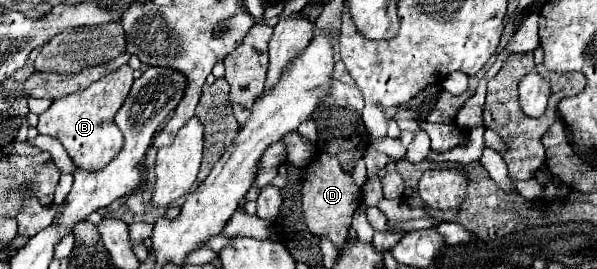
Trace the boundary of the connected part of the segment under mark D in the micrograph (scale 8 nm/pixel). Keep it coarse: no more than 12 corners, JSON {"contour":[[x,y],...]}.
{"contour":[[315,155],[303,185],[311,233],[347,241],[361,187],[337,157]]}

